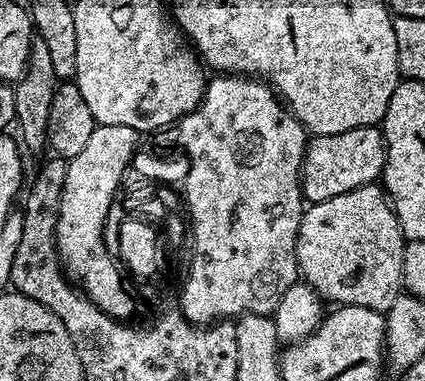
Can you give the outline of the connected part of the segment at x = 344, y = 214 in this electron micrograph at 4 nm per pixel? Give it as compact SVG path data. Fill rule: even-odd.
M379 184L353 188L353 192L341 192L333 200L312 202L303 211L301 228L295 245L299 261L299 273L320 299L340 306L364 306L370 310L385 312L393 308L403 290L401 260L405 239L395 215L395 209Z

